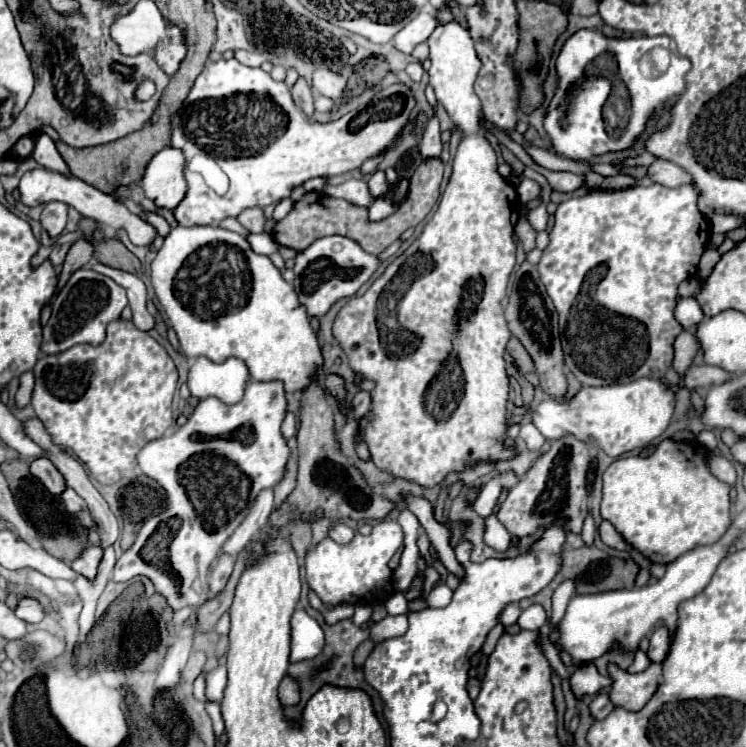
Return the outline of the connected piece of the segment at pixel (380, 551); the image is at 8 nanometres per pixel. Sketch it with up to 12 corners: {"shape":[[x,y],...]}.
{"shape":[[401,525],[311,545],[305,577],[325,607],[393,593]]}

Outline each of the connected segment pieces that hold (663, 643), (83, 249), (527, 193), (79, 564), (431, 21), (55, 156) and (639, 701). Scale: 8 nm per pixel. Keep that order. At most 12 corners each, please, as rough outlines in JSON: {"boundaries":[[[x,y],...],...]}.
{"boundaries":[[[657,627],[649,637],[647,657],[661,663],[671,645],[669,629]],[[85,237],[67,251],[59,289],[75,269],[81,269],[93,257],[93,243]],[[519,175],[517,195],[521,203],[541,195],[535,181]],[[93,545],[71,563],[79,575],[93,579],[101,561],[101,549]],[[427,11],[411,19],[395,37],[401,53],[427,41],[435,17]],[[49,135],[35,137],[31,157],[45,169],[71,175],[55,141]],[[615,663],[609,699],[639,711],[659,687],[661,665],[629,673]]]}

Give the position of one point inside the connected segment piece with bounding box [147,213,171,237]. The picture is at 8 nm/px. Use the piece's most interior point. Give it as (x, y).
(157, 221)

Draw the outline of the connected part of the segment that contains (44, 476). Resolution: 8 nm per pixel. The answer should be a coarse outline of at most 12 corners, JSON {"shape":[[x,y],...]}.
{"shape":[[35,459],[31,475],[55,497],[65,479],[49,459]]}

